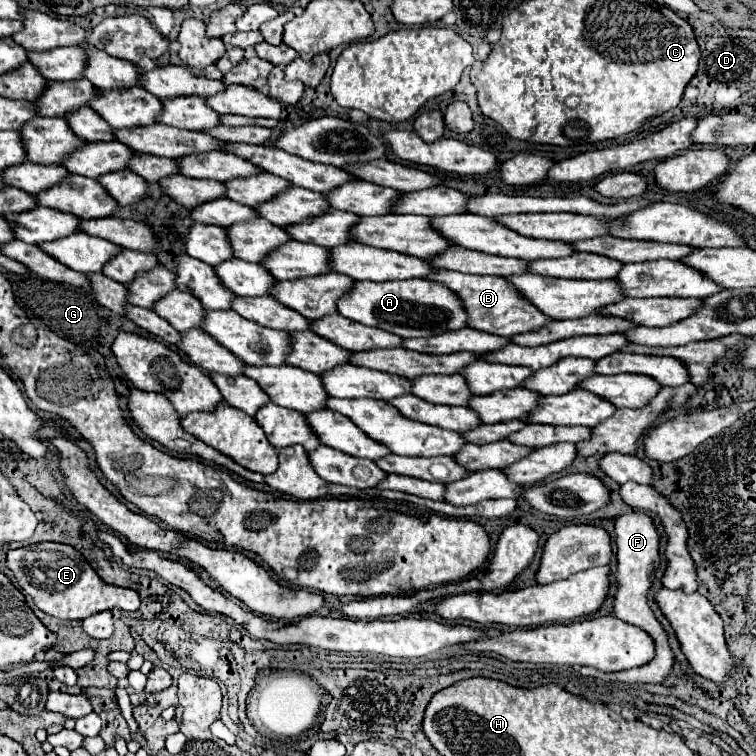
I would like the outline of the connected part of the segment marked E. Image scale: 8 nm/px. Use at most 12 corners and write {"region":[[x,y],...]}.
{"region":[[66,544],[10,550],[6,566],[44,614],[134,612],[136,590],[102,582]]}

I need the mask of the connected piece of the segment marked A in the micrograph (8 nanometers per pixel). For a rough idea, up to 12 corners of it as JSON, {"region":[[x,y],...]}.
{"region":[[422,278],[354,282],[344,318],[400,338],[466,326],[450,290]]}

